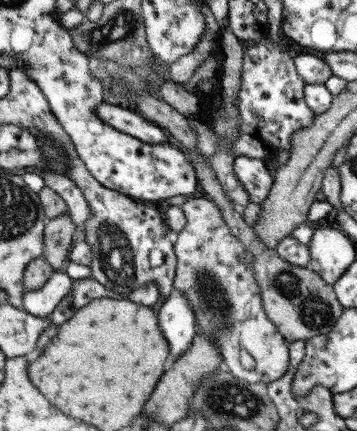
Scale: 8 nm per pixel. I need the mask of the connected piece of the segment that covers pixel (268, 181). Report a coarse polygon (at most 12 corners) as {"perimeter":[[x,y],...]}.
{"perimeter":[[235,159],[251,203],[269,195],[274,176],[264,160]]}

